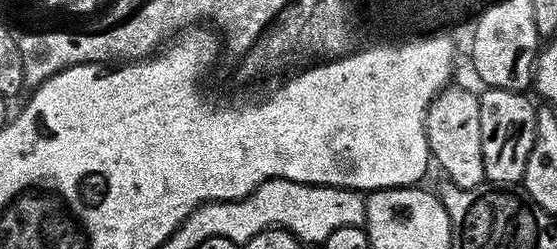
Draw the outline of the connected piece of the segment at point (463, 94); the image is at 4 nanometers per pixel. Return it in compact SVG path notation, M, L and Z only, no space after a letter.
M457 83L449 84L430 103L426 115L426 139L431 160L440 164L451 184L473 189L485 184L484 140L480 122L480 98Z

